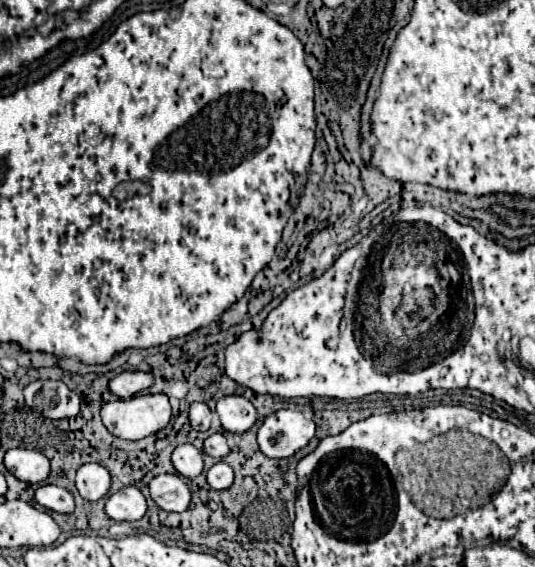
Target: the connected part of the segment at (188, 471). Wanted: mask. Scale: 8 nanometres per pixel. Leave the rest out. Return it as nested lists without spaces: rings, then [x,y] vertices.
[[[179,444],[171,454],[171,462],[177,474],[185,478],[195,478],[203,472],[203,454],[193,444]]]

